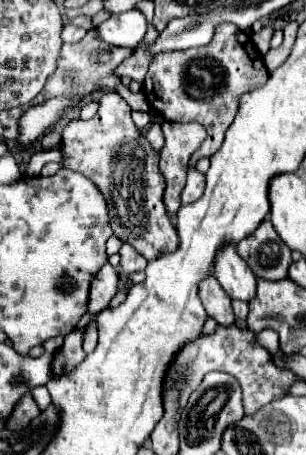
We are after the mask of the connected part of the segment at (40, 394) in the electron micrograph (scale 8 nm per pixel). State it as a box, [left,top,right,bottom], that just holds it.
[32,387,50,411]

